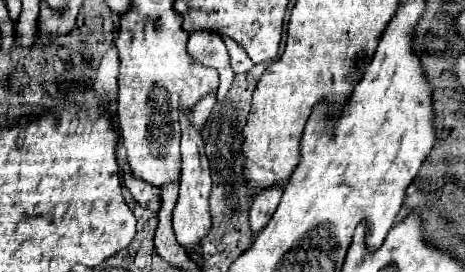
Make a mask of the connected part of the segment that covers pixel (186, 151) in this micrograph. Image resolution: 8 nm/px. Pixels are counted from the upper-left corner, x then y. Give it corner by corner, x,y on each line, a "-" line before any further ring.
207,94
199,100
195,108
181,114
181,188
179,188
179,200
173,208
173,230
175,238
181,248
185,250
197,250
201,246
201,240
211,230
211,214
209,214
209,192
211,192
211,172
209,172
209,160
205,156
205,146
201,140
201,130
215,106
215,94

